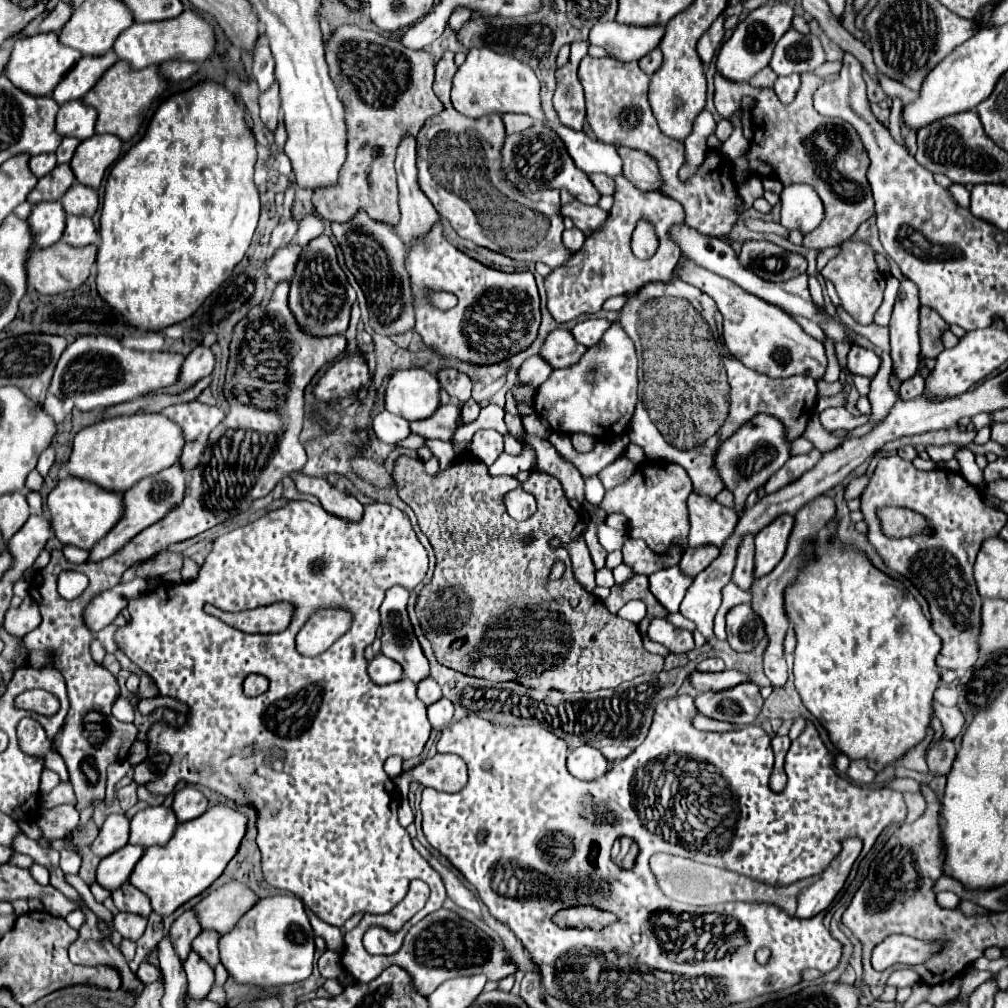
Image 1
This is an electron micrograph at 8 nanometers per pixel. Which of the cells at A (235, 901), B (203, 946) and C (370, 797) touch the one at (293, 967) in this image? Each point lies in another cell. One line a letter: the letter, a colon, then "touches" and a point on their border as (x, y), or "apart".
A: touches (239, 919)
B: touches (218, 949)
C: touches (294, 895)

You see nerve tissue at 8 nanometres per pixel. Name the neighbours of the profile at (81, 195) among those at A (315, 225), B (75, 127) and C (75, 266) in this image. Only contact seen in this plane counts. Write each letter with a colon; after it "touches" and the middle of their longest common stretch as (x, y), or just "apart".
A: apart
B: apart
C: apart

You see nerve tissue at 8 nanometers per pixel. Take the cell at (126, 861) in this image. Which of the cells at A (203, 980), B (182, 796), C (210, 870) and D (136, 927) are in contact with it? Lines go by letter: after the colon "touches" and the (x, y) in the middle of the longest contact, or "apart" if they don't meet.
A: apart
B: apart
C: touches (136, 863)
D: apart

